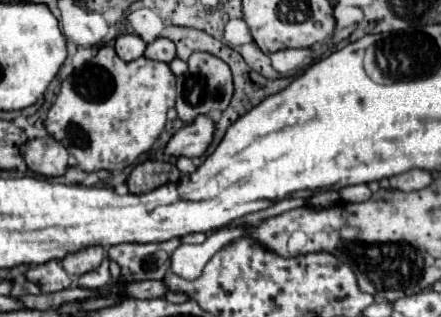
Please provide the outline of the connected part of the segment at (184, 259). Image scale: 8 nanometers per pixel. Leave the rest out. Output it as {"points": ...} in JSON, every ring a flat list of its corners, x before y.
{"points":[[245,227,233,229,219,229,217,233,209,235,201,245,181,245,171,255,171,271,183,279,197,279,205,267,205,263,227,243,239,239,245,233]]}

